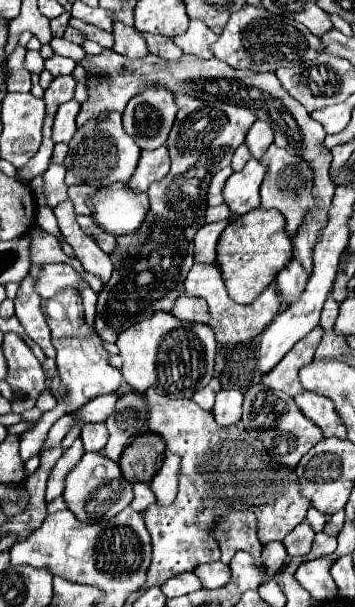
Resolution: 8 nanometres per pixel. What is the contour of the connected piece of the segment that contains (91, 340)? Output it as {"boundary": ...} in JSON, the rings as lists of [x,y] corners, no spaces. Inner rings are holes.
{"boundary":[[[66,287],[66,291],[58,291],[58,295],[54,295],[52,299],[46,301],[44,313],[46,313],[48,327],[52,331],[52,345],[58,351],[56,365],[58,365],[58,373],[60,373],[60,385],[66,389],[66,395],[62,397],[62,401],[52,411],[44,413],[36,421],[36,425],[32,425],[28,431],[24,431],[20,435],[20,457],[22,457],[22,461],[28,461],[32,455],[40,453],[42,441],[44,441],[50,425],[56,423],[56,419],[60,419],[66,413],[78,411],[82,405],[86,405],[88,401],[92,401],[98,395],[114,393],[118,389],[118,385],[122,383],[122,375],[120,375],[118,369],[114,369],[110,365],[110,361],[108,361],[110,355],[104,349],[100,337],[84,321],[84,307],[82,307],[82,297],[80,297],[78,291],[68,289],[68,287]]]}

